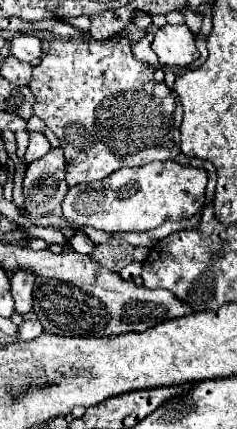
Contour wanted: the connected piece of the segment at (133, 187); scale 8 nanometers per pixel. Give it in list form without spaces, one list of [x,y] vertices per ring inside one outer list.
[[[152,161],[140,167],[122,167],[106,179],[82,183],[68,189],[62,203],[62,215],[82,227],[94,227],[108,233],[116,231],[150,231],[164,221],[192,219],[204,205],[208,173],[176,161]]]

